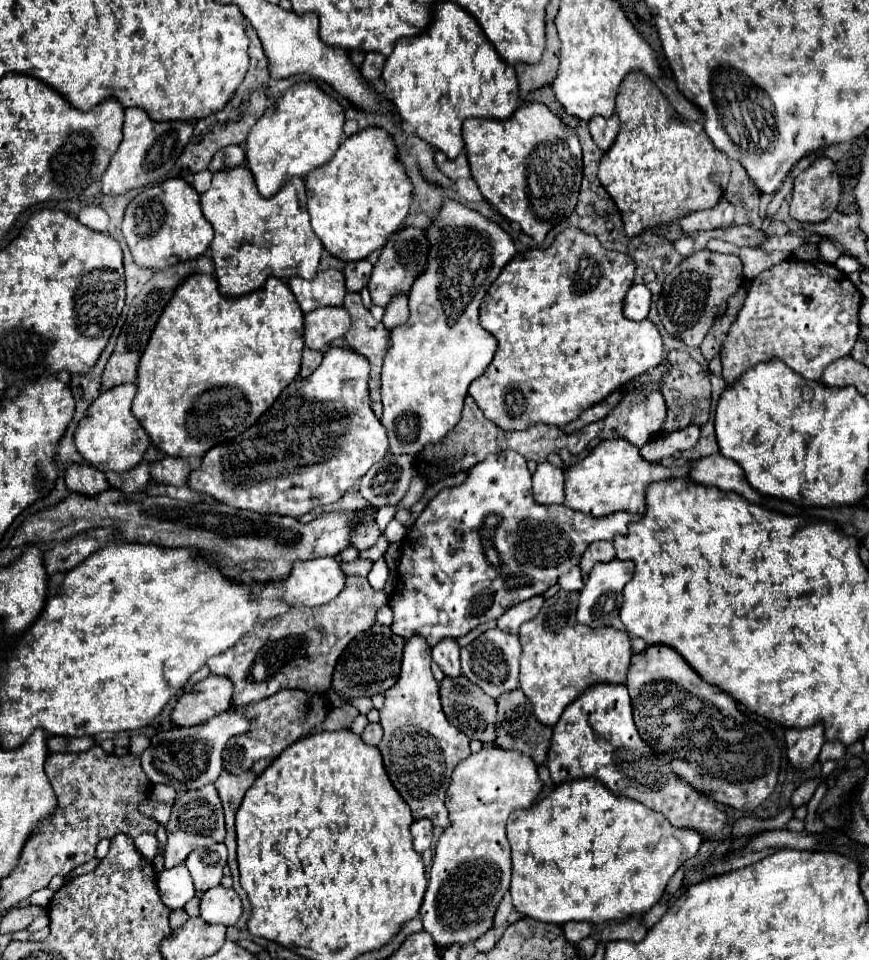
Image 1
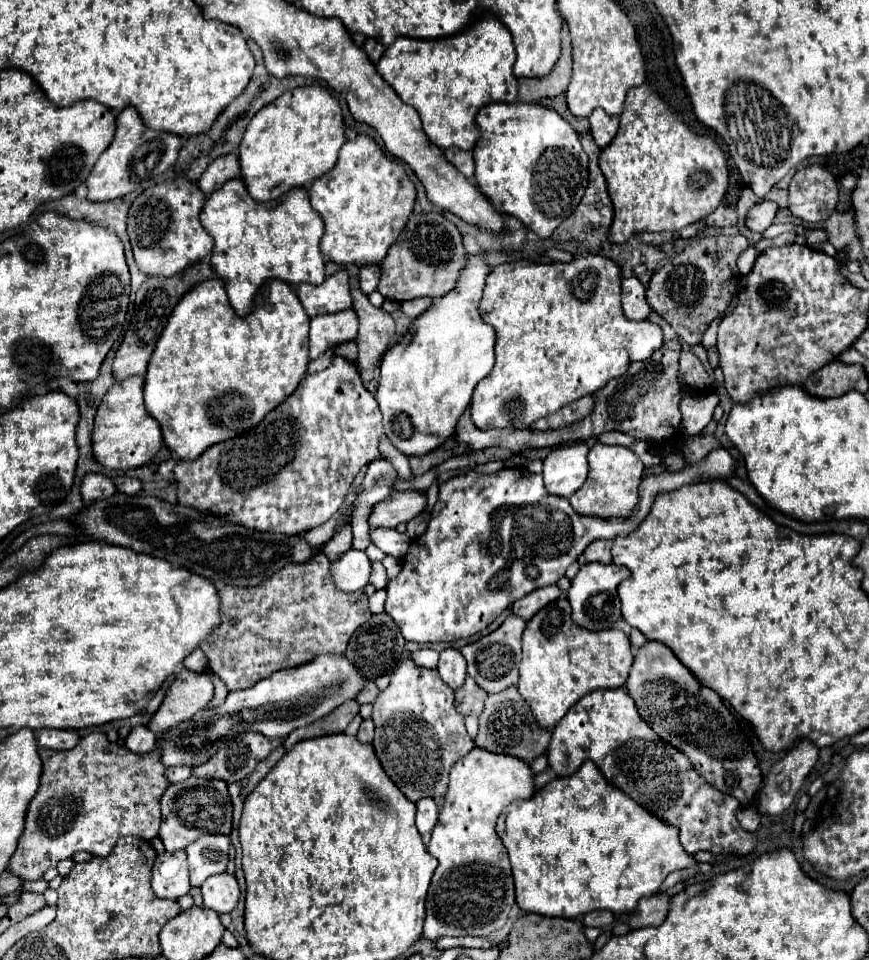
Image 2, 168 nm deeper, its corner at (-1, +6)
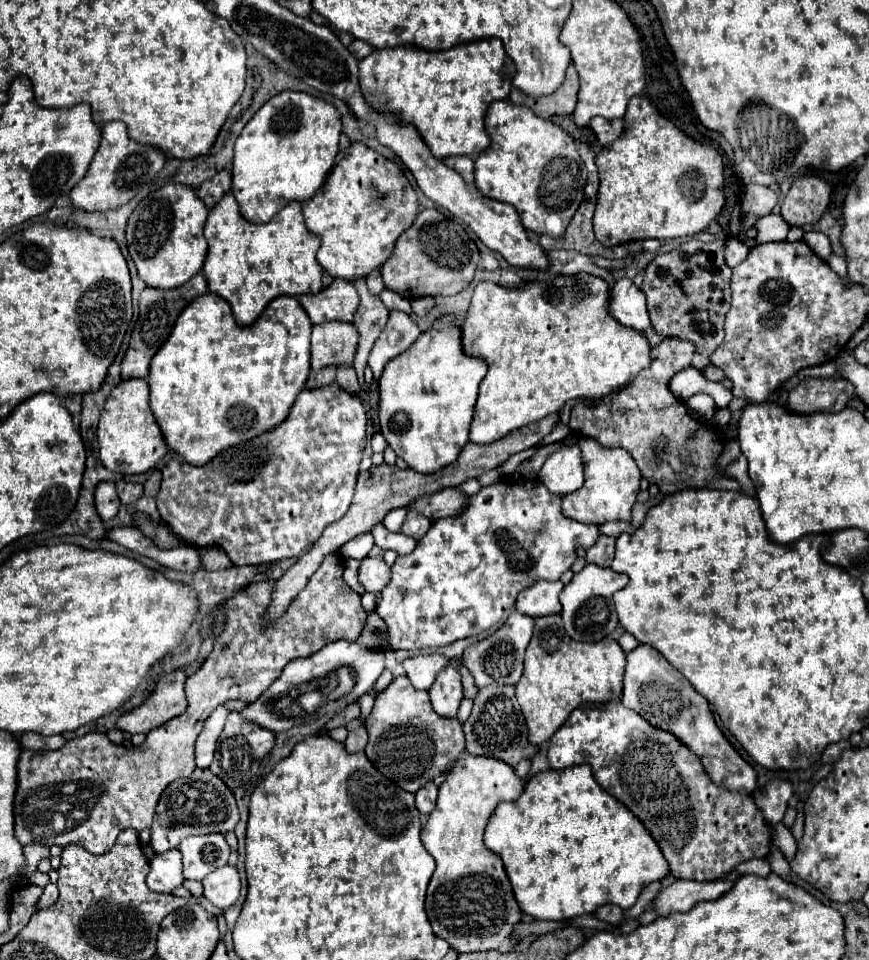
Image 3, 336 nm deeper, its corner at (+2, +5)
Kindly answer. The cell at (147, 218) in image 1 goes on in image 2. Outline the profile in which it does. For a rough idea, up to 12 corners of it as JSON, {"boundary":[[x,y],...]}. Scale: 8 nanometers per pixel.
{"boundary":[[184,178],[144,190],[128,236],[146,276],[210,254],[206,198]]}

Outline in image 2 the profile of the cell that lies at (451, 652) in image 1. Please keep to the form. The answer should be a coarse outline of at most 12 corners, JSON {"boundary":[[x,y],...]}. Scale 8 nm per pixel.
{"boundary":[[442,650],[438,672],[446,686],[458,690],[466,678],[460,650]]}

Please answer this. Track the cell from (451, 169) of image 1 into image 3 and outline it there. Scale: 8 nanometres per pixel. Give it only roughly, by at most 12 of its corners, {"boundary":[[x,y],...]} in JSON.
{"boundary":[[453,155],[445,161],[469,185],[473,183],[473,159],[467,155]]}

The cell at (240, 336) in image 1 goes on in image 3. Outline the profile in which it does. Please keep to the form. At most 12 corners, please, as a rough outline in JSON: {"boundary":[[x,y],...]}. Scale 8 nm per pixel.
{"boundary":[[275,297],[235,323],[177,317],[151,411],[191,465],[277,427],[309,375],[311,321]]}

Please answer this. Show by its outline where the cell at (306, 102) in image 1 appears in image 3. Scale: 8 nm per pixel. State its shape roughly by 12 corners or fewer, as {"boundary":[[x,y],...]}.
{"boundary":[[299,91],[235,141],[241,215],[267,223],[333,169],[341,119]]}

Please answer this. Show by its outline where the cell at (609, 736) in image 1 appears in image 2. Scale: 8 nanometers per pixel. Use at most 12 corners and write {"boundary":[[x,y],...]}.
{"boundary":[[624,688],[554,726],[558,776],[596,762],[690,856],[754,852],[740,802],[656,736]]}

